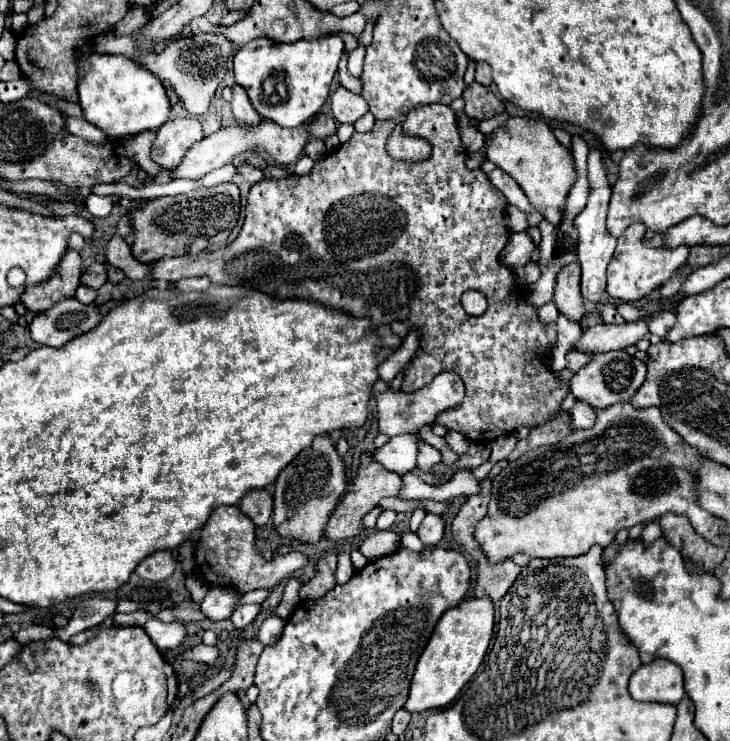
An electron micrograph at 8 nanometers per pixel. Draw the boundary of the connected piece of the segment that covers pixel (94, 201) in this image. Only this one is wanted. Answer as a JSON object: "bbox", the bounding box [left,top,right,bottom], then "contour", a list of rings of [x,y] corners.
{"bbox":[86,194,120,218],"contour":[[[92,194],[86,204],[88,204],[88,210],[90,210],[92,216],[104,218],[104,216],[110,214],[110,210],[112,210],[112,206],[116,204],[118,198],[120,198],[120,196],[96,196],[96,194]]]}

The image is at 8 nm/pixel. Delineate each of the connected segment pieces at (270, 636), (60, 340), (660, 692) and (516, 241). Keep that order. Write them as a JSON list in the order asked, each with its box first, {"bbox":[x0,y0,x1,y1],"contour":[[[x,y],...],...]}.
[{"bbox":[256,614,286,646],"contour":[[[270,614],[270,616],[262,622],[262,626],[260,626],[256,638],[258,638],[264,646],[274,644],[274,642],[282,636],[282,632],[284,632],[284,624],[286,624],[284,618],[280,618],[278,614]]]},{"bbox":[30,298,100,348],"contour":[[[76,298],[62,300],[56,308],[48,308],[48,312],[40,312],[30,322],[30,338],[40,346],[60,348],[72,338],[86,334],[88,330],[96,328],[100,322],[98,310],[88,304],[84,306]]]},{"bbox":[628,660,684,704],"contour":[[[670,660],[642,664],[630,678],[628,692],[634,700],[678,704],[684,696],[684,676],[680,666]]]},{"bbox":[500,232,534,270],"contour":[[[526,232],[510,234],[508,244],[500,252],[500,262],[512,270],[518,266],[526,266],[532,256],[532,250],[534,250],[534,242],[530,240],[530,236]]]}]

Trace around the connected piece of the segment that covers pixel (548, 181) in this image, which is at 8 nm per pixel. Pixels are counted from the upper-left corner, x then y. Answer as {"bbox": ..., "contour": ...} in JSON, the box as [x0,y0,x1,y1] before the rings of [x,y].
{"bbox":[486,116,576,208],"contour":[[[510,116],[504,126],[496,128],[490,134],[486,156],[490,162],[508,172],[520,184],[520,188],[532,200],[534,208],[562,208],[566,204],[568,190],[576,180],[574,158],[562,144],[558,144],[544,120],[526,120]]]}

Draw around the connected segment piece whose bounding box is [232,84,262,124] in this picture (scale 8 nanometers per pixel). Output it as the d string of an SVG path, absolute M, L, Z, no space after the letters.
M238 84L232 88L234 90L234 100L232 100L232 112L236 116L238 122L242 124L258 124L262 118L258 116L258 112L252 108L248 96L244 94L244 88L240 88Z

